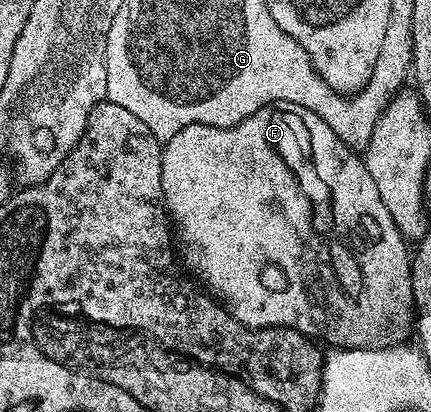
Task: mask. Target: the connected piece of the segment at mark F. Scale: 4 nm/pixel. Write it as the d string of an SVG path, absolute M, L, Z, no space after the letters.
M270 102L268 106L261 107L257 112L253 112L253 116L241 120L235 126L189 124L181 128L181 132L177 132L177 136L170 138L163 146L161 188L182 265L226 306L241 324L251 326L254 330L270 326L293 328L306 338L318 340L320 343L328 342L328 347L341 350L375 350L381 344L394 343L398 339L395 337L402 330L407 330L410 326L412 329L415 297L411 283L412 255L409 250L407 254L409 242L403 238L385 208L364 159L347 147L339 139L337 132L333 132L333 128L329 128L329 124L325 124L325 120L317 116L317 112L309 112L309 108L301 108L301 104L292 102Z

